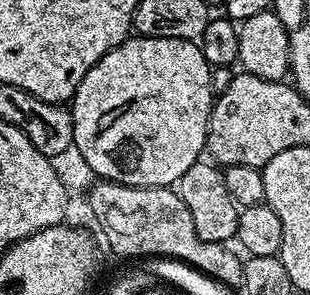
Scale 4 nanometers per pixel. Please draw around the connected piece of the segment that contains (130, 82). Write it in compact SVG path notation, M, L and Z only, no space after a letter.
M140 35L130 36L122 45L117 45L87 75L83 75L83 83L73 93L71 98L71 112L73 115L73 144L79 156L85 160L85 165L94 173L93 177L106 181L115 181L123 185L133 185L135 188L159 188L161 186L176 186L177 180L187 171L187 167L202 160L206 152L205 140L207 139L207 123L213 110L215 94L211 87L211 66L203 55L200 44L174 37L143 37Z

